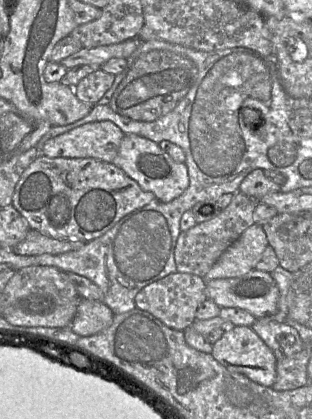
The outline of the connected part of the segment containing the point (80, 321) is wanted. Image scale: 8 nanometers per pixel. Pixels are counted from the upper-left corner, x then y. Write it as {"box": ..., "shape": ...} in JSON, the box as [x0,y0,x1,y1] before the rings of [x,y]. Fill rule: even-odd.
{"box":[70,298,114,336],"shape":[[[81,298],[70,327],[80,336],[92,336],[108,328],[113,317],[114,313],[103,302]]]}

